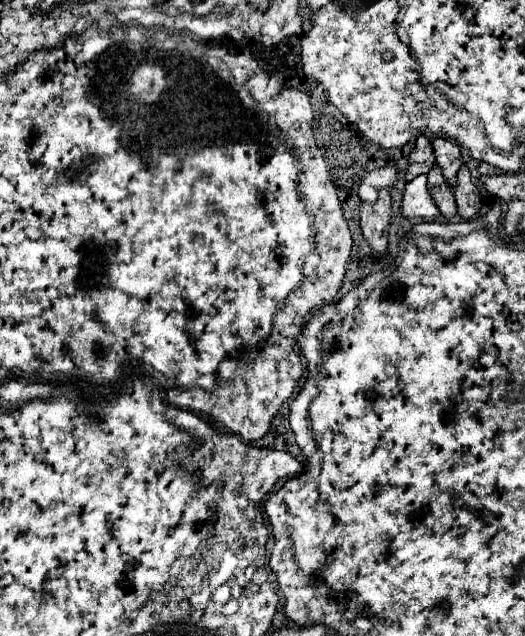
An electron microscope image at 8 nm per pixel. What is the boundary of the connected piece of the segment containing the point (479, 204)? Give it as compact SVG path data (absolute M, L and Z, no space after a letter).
M463 166L459 170L459 182L455 186L455 198L457 198L457 208L459 208L457 214L465 220L473 218L483 208L483 196L477 190L477 184L475 184L467 166Z

